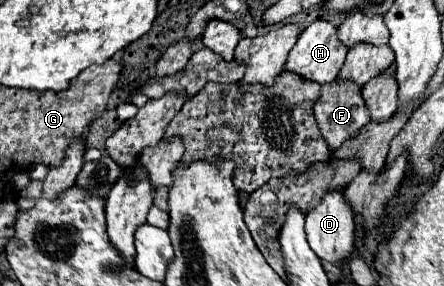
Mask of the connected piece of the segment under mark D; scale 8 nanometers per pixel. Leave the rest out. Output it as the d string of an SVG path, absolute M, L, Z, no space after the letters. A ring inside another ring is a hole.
M341 191L327 193L323 197L323 201L315 209L311 209L307 213L307 217L305 217L305 231L307 231L307 239L309 239L309 245L315 251L315 255L319 259L323 259L323 261L329 261L337 269L341 269L343 261L353 253L353 243L355 243L353 211L351 211L351 207L345 201Z

